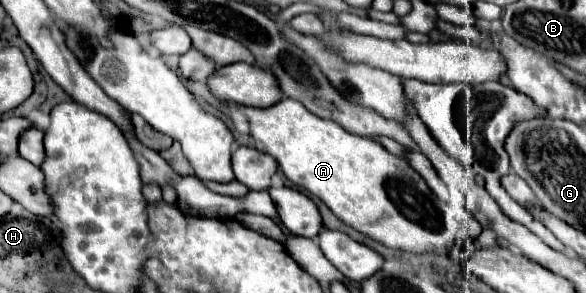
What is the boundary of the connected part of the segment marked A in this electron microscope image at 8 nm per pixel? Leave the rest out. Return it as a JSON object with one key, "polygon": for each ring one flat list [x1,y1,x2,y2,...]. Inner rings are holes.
{"polygon":[[283,98,281,102,269,108,251,108,251,106,237,106,237,108,249,120,251,136,259,152,273,156,279,162,283,174,293,184,321,198,337,218,341,218,345,224,353,226,355,230,371,236,373,240,405,252,441,254,441,252,451,252,459,240,467,240,467,236,481,234,481,224,467,210,453,208,447,202,439,200,429,190,421,174,413,170,405,158,393,156,379,142,371,138,363,138,359,134,351,134,337,122,323,120,311,114,309,110,305,110,305,106,301,106,301,102,293,98]]}

